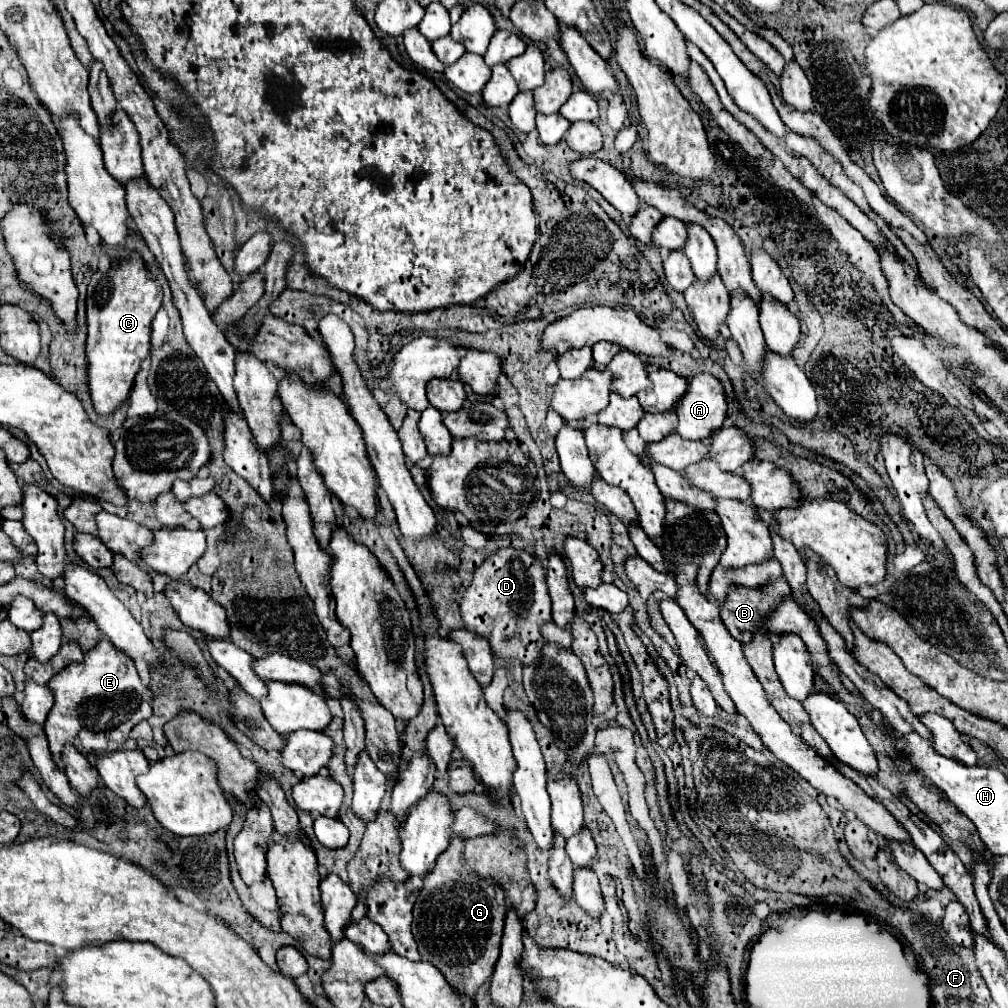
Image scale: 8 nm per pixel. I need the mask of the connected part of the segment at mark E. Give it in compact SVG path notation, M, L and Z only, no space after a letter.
M100 638L98 644L84 654L82 662L70 662L62 672L58 672L48 682L48 686L28 680L24 694L26 698L20 704L24 716L28 716L32 722L38 724L44 724L48 716L48 722L44 724L44 732L54 760L60 758L60 750L64 742L72 742L80 746L78 734L84 728L84 718L102 718L104 720L102 724L106 724L104 734L108 746L114 746L112 750L120 748L128 740L130 730L138 722L148 720L152 716L152 698L154 698L152 690L142 684L142 678L138 676L134 662L128 660L124 652L116 650L108 638Z

